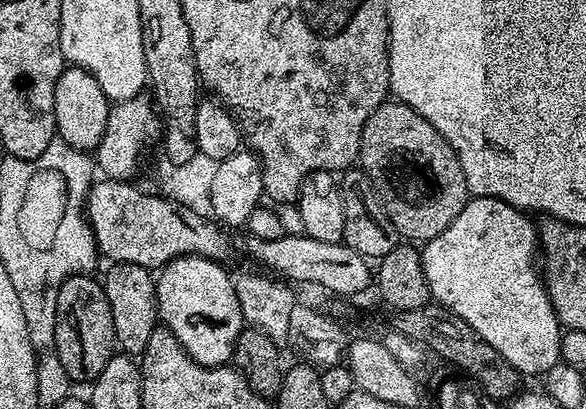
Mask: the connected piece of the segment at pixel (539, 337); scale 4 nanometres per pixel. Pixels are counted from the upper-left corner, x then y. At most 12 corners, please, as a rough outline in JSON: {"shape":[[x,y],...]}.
{"shape":[[474,196],[420,253],[430,297],[522,377],[561,360],[538,225]]}

